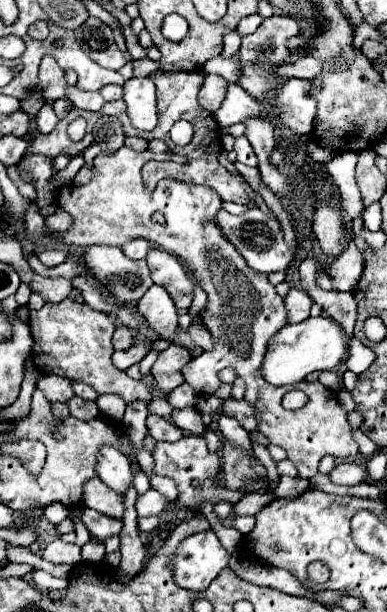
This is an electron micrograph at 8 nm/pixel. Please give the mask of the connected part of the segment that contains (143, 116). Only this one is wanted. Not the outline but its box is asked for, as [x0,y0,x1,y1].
[124,77,158,131]

